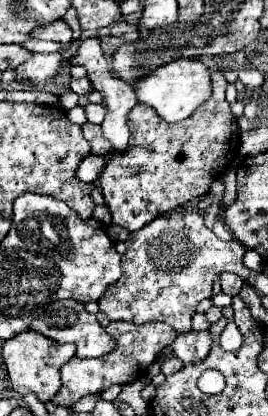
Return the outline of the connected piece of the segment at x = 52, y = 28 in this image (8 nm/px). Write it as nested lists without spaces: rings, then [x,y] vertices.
[[[57,20],[57,22],[49,22],[45,26],[39,26],[37,30],[31,32],[31,36],[37,40],[55,40],[55,42],[67,44],[73,36],[73,30],[69,28],[69,24],[65,20]]]

